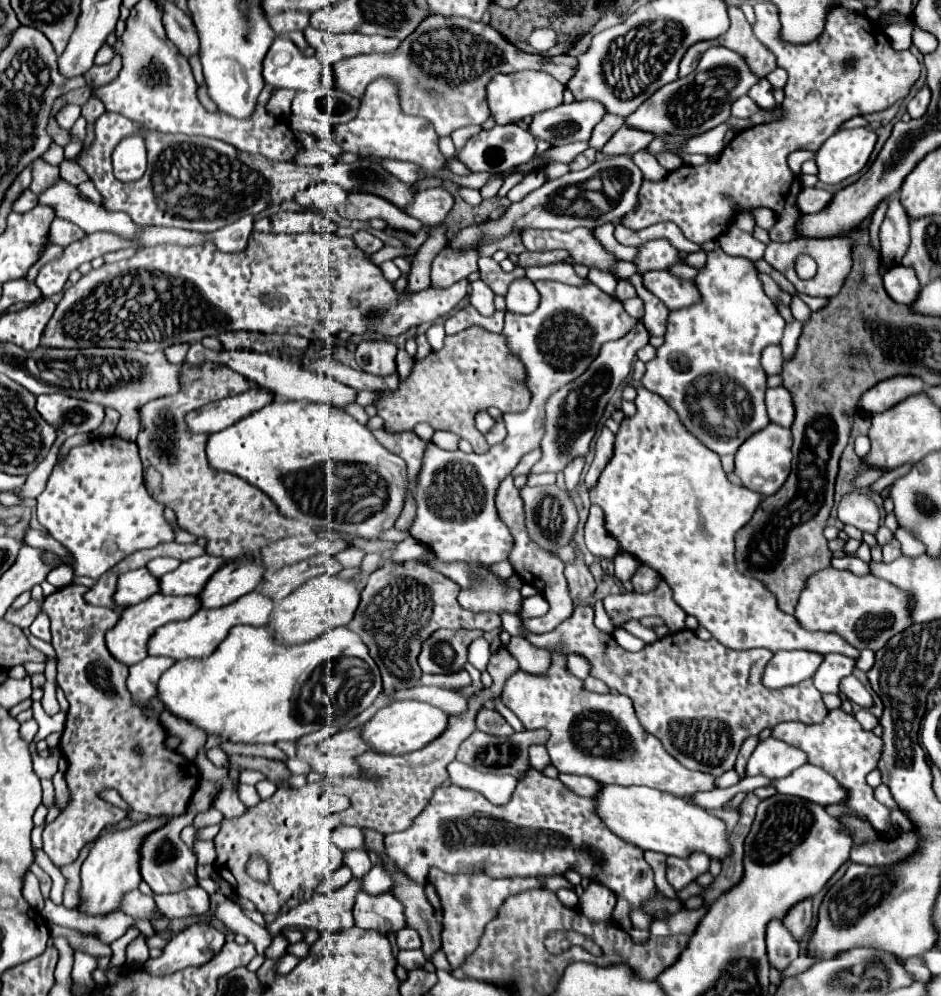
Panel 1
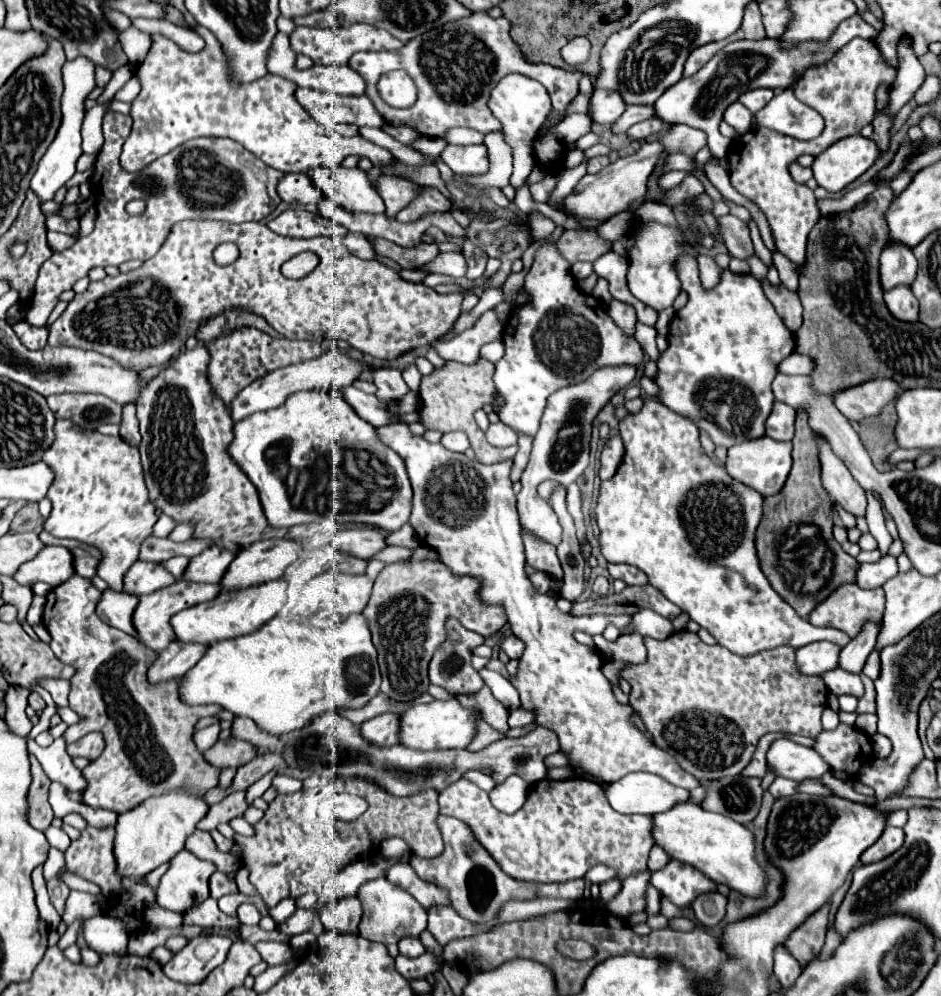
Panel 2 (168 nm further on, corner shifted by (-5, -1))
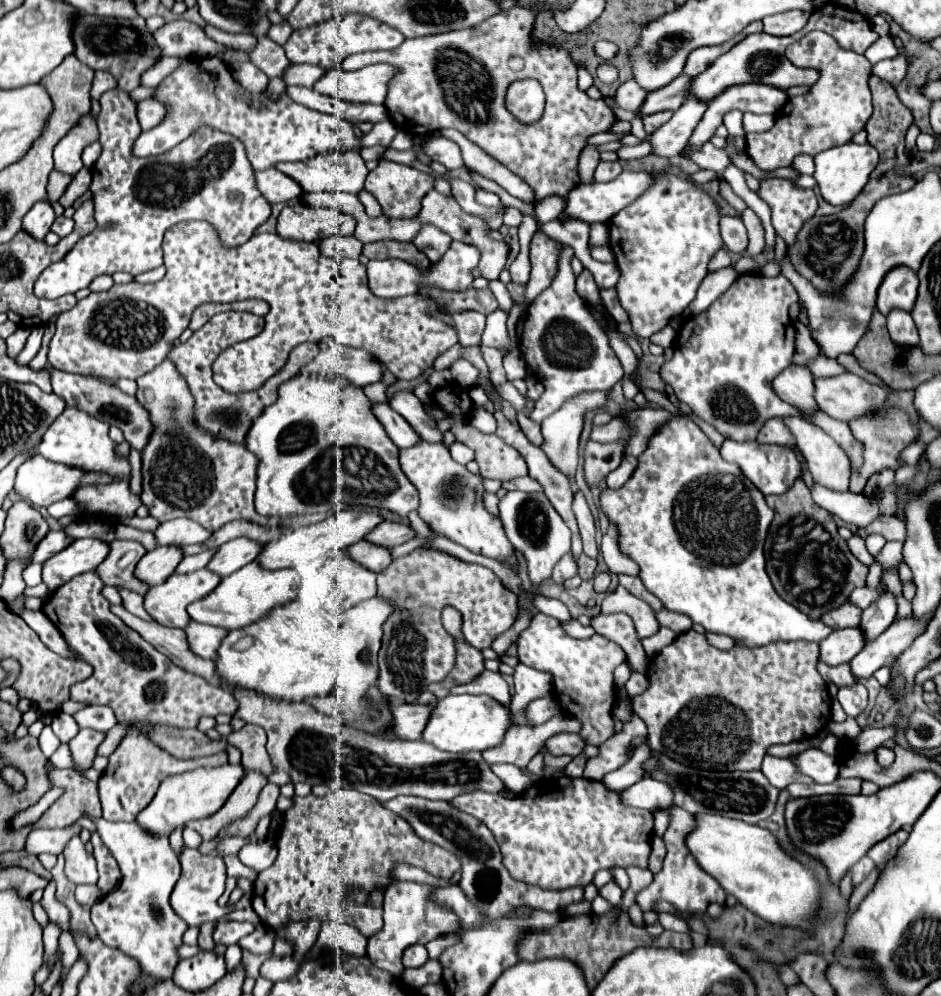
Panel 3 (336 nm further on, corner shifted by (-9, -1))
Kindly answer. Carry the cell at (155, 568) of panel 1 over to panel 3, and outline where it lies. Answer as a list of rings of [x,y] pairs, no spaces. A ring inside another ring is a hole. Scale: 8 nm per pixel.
[[[204,550],[204,552],[196,554],[196,556],[184,556],[184,558],[182,558],[182,562],[180,562],[180,564],[178,564],[178,568],[176,568],[176,574],[196,572],[196,570],[204,568],[204,566],[210,562],[210,558],[212,558],[212,554],[214,554],[214,552],[216,552],[216,550]]]

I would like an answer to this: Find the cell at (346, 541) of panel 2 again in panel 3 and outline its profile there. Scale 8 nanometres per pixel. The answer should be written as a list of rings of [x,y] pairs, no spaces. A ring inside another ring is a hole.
[[[380,522],[372,532],[368,532],[368,536],[364,536],[364,540],[368,540],[370,544],[382,544],[384,548],[394,548],[410,538],[414,538],[410,526],[398,522]]]

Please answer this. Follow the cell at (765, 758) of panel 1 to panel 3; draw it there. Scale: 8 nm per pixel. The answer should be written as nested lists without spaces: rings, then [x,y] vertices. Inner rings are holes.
[[[804,750],[800,754],[794,754],[790,756],[796,770],[814,778],[814,782],[820,782],[820,784],[828,784],[828,782],[834,782],[836,776],[838,776],[838,760],[834,756],[828,756],[826,752],[822,750]]]

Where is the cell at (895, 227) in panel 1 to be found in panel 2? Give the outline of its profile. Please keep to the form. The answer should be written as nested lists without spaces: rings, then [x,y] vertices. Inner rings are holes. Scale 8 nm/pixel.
[[[888,244],[880,256],[880,286],[892,290],[896,286],[912,286],[916,278],[916,258],[910,248],[902,244]]]

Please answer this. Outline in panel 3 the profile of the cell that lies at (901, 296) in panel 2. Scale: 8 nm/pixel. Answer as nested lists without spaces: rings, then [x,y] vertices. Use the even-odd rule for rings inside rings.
[[[894,308],[886,318],[888,318],[888,332],[896,344],[914,346],[918,342],[916,324],[914,324],[910,312]]]

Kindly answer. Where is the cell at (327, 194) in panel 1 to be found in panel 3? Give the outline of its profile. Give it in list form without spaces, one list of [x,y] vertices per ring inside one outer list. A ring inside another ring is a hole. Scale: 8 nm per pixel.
[[[276,168],[256,172],[256,182],[258,182],[258,188],[260,188],[262,196],[266,200],[270,200],[272,204],[290,202],[294,198],[300,198],[302,192],[304,192],[300,188],[300,184],[296,184],[296,180],[292,180],[290,176],[284,176]]]

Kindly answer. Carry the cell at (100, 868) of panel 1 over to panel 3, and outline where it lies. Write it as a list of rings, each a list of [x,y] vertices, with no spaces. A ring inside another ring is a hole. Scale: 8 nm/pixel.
[[[226,764],[220,768],[196,768],[170,776],[160,784],[152,804],[148,804],[148,808],[144,808],[140,816],[136,816],[136,824],[140,824],[152,836],[170,836],[176,828],[184,828],[192,820],[200,820],[218,812],[240,782],[242,774],[242,766]]]

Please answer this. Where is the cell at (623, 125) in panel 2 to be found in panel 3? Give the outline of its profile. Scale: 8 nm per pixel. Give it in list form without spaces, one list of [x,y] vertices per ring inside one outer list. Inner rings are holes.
[[[682,74],[680,78],[676,78],[674,82],[670,82],[668,86],[650,92],[644,100],[644,104],[640,106],[642,116],[646,114],[656,114],[662,110],[678,110],[680,104],[688,98],[688,84],[690,84],[690,76]]]

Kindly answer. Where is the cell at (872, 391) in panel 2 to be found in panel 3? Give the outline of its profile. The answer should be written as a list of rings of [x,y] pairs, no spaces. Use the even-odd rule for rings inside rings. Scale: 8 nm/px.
[[[852,372],[832,378],[816,378],[816,402],[822,412],[836,420],[856,420],[876,414],[888,400],[884,386],[872,384]]]

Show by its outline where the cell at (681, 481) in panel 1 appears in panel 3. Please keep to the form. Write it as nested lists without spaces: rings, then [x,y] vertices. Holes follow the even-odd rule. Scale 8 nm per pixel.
[[[672,416],[668,422],[664,422],[664,426],[658,428],[658,432],[652,436],[652,440],[648,442],[648,448],[642,452],[642,456],[638,456],[638,466],[634,470],[634,474],[630,476],[630,480],[622,486],[622,488],[604,488],[600,494],[600,510],[608,516],[608,520],[612,524],[616,524],[618,530],[618,546],[620,552],[624,552],[628,558],[632,558],[638,566],[640,566],[640,578],[644,582],[644,586],[662,600],[662,604],[672,610],[672,612],[680,612],[690,616],[696,624],[704,626],[706,632],[714,632],[714,634],[726,634],[730,638],[734,638],[738,642],[738,646],[766,646],[772,642],[788,642],[788,640],[806,640],[806,642],[820,642],[826,636],[830,636],[834,630],[824,626],[820,620],[810,620],[804,612],[800,612],[798,608],[794,608],[792,604],[784,602],[776,590],[772,588],[772,582],[764,570],[764,538],[768,532],[768,526],[774,518],[774,510],[768,508],[762,492],[742,474],[742,470],[736,464],[724,462],[720,452],[714,448],[714,444],[708,440],[708,436],[688,418],[684,416]]]

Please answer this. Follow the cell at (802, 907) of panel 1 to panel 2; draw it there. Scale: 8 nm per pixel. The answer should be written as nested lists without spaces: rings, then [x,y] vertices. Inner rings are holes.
[[[828,906],[820,908],[814,912],[800,928],[796,928],[790,938],[784,942],[784,948],[798,960],[798,964],[804,968],[808,962],[816,960],[822,944],[824,944],[824,934],[826,934],[826,924],[828,924]]]

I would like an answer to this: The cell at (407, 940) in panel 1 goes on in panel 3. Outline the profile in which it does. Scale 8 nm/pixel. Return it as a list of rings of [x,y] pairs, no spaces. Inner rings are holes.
[[[416,944],[416,946],[410,946],[404,950],[404,958],[402,958],[404,966],[416,968],[416,966],[422,966],[426,960],[428,960],[428,952],[426,952],[424,944]]]

